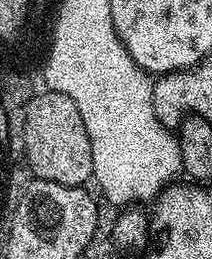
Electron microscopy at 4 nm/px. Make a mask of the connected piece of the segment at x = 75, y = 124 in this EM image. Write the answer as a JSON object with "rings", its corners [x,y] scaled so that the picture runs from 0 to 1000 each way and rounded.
{"rings":[[[278,351],[156,355],[118,409],[118,606],[151,649],[156,687],[396,722],[439,695],[443,598],[425,521],[406,521],[406,475],[330,382]]]}

